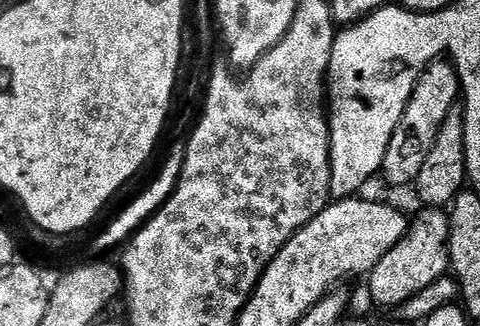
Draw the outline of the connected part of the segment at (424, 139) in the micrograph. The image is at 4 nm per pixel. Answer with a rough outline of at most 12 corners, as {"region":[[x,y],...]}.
{"region":[[429,61],[388,140],[382,177],[411,186],[461,93]]}

